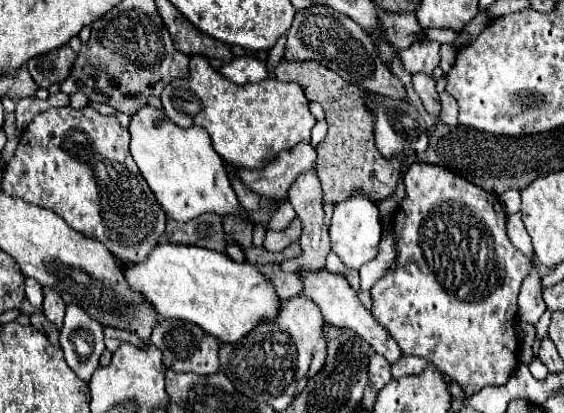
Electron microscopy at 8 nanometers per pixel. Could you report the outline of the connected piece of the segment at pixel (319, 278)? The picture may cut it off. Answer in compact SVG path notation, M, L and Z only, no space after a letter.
M299 268L299 270L295 270L295 272L299 274L301 284L303 284L303 296L311 298L311 300L319 306L319 310L321 310L325 322L335 324L335 326L339 326L339 328L349 328L349 330L357 332L357 334L359 334L361 338L365 338L365 340L371 344L371 348L373 348L377 354L381 354L387 362L395 362L395 360L403 354L403 352L399 350L397 342L387 334L387 330L385 330L383 326L379 326L379 324L373 320L371 312L361 304L357 292L351 288L351 284L349 284L341 274L333 274L333 272L325 270L325 268L321 268L321 270L303 270L303 268Z

